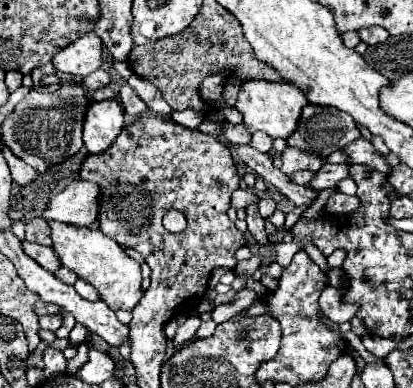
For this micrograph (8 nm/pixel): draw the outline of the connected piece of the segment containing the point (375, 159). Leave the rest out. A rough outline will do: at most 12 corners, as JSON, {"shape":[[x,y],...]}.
{"shape":[[358,138],[344,152],[350,164],[366,164],[386,176],[392,170],[386,158]]}

